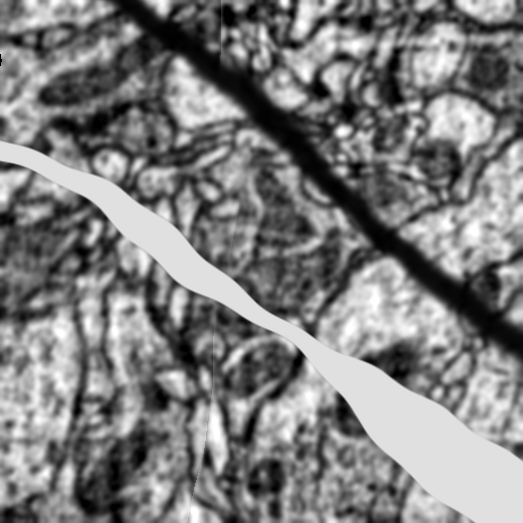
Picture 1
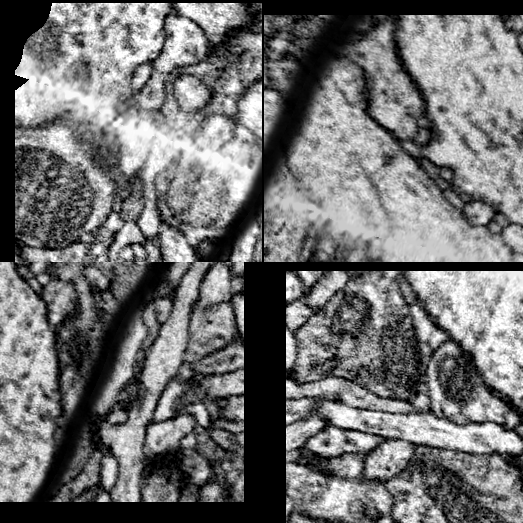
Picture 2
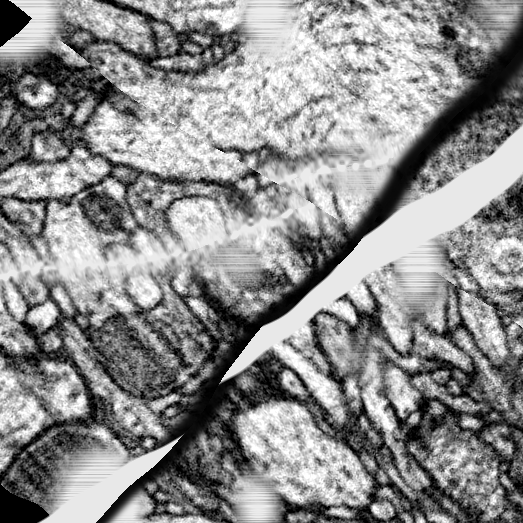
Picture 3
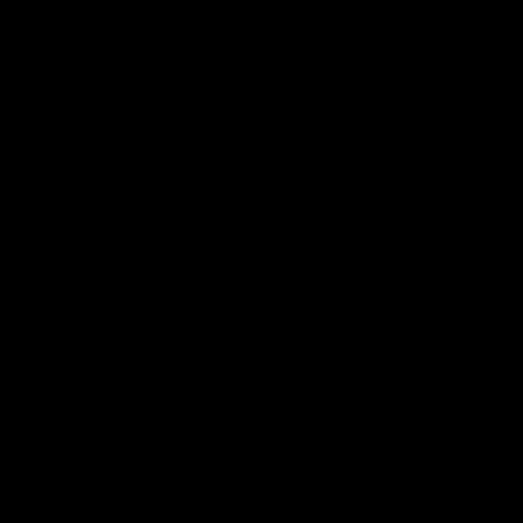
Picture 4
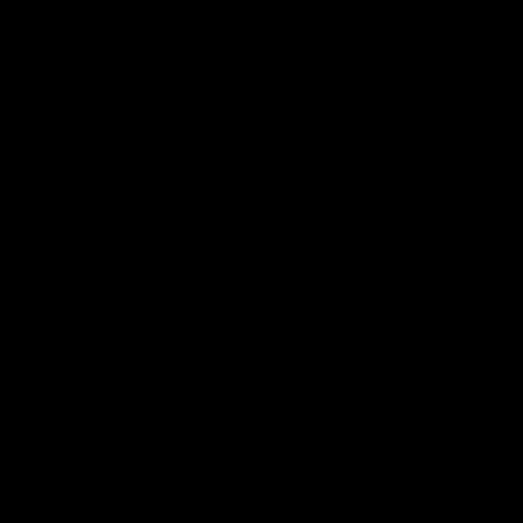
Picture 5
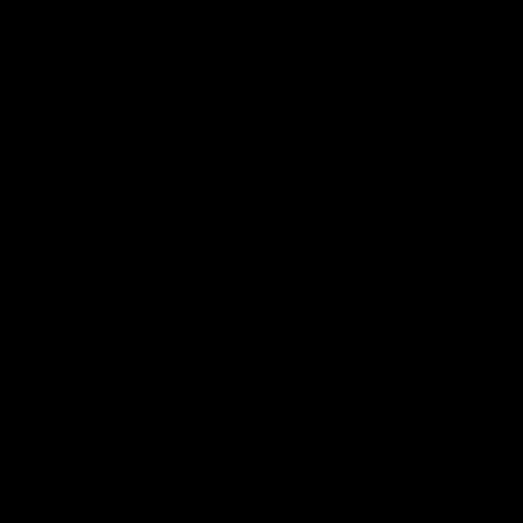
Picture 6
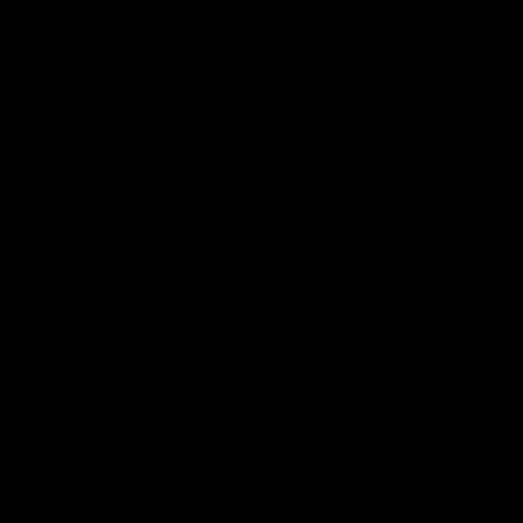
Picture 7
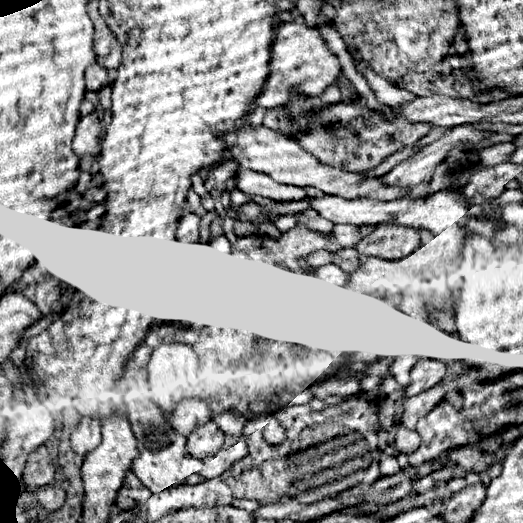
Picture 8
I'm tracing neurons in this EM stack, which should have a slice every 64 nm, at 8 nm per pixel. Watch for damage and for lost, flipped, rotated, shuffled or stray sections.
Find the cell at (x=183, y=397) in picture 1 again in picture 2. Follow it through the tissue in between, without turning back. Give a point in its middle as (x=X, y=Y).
(x=389, y=460)

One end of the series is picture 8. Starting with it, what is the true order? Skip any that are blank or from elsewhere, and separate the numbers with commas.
8, 3, 2, 1

